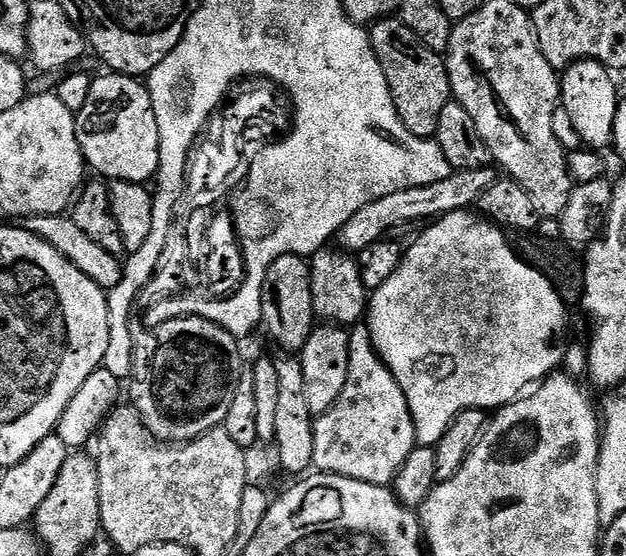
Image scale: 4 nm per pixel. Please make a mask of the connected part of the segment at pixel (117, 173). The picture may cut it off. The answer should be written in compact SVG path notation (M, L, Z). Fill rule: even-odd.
M105 72L105 77L96 77L90 87L86 107L76 114L76 134L80 150L89 170L97 169L101 178L113 181L129 181L135 185L151 182L160 172L160 132L154 115L148 86L143 80L126 77L123 73Z

